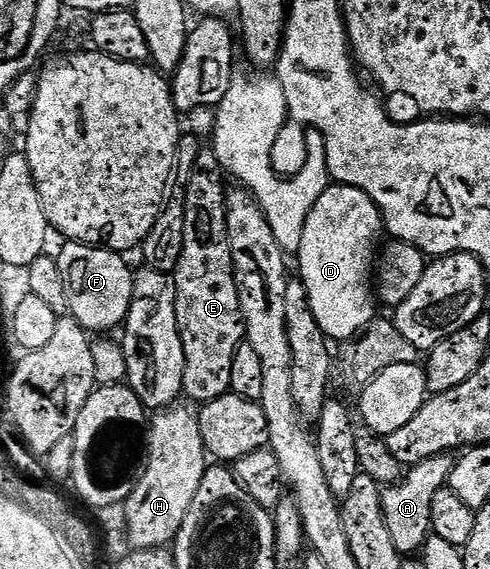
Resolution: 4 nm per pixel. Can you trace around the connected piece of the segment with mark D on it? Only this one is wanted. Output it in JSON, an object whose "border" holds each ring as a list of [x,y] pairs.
{"border":[[[330,183],[311,214],[307,214],[303,242],[295,260],[301,263],[299,278],[307,286],[315,322],[319,322],[330,341],[352,341],[375,319],[375,257],[384,232],[381,211],[372,198],[355,186]]]}

